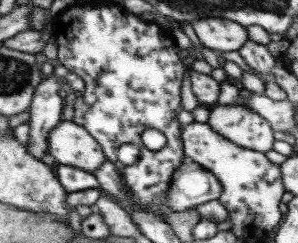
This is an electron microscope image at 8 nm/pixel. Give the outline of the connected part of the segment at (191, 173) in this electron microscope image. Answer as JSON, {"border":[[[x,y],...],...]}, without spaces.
{"border":[[[185,158],[170,180],[166,205],[172,211],[182,212],[218,199],[220,194],[222,183],[209,170],[192,159]]]}

